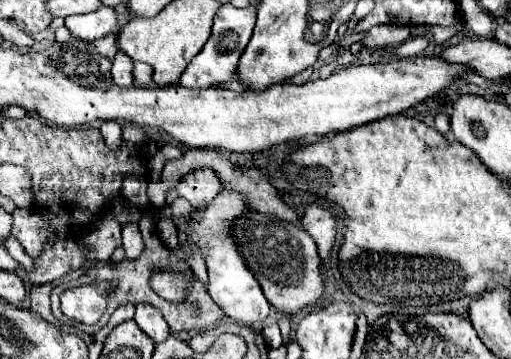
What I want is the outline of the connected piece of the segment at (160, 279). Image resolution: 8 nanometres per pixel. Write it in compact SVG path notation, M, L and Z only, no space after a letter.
M168 271L154 275L152 287L160 297L164 297L168 301L182 301L188 293L188 281L180 275L174 275L174 273L168 273Z

